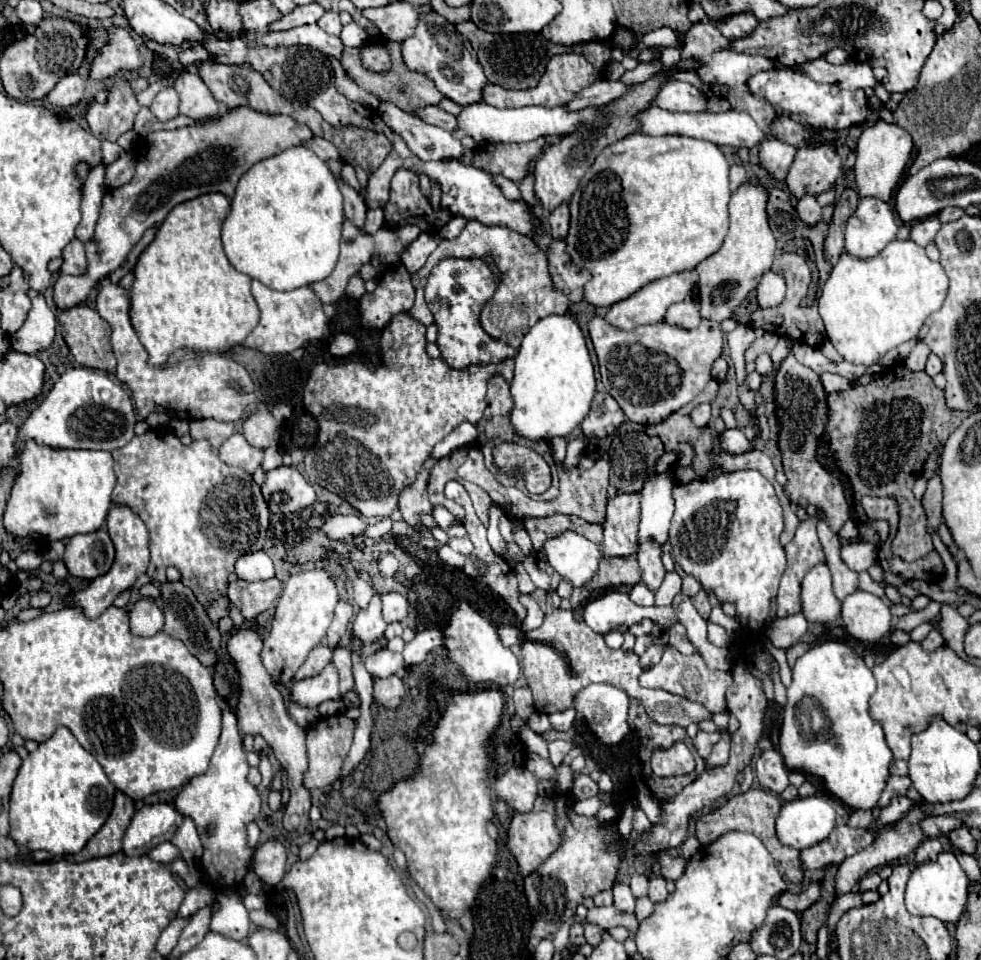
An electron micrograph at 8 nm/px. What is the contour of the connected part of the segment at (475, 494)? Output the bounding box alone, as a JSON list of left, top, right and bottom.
[465,483,493,527]

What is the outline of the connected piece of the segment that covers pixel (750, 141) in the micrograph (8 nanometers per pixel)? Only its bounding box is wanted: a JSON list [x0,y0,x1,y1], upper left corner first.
[639,107,765,147]

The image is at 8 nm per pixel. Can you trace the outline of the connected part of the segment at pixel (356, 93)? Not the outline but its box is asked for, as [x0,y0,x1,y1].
[329,57,380,109]

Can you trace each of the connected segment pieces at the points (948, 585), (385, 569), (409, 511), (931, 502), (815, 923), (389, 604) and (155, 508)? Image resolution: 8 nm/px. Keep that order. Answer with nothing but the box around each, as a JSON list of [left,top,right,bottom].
[[932,531,957,591],[379,553,399,577],[399,455,437,527],[923,473,943,531],[801,865,837,943],[381,593,407,623],[111,431,269,623]]

